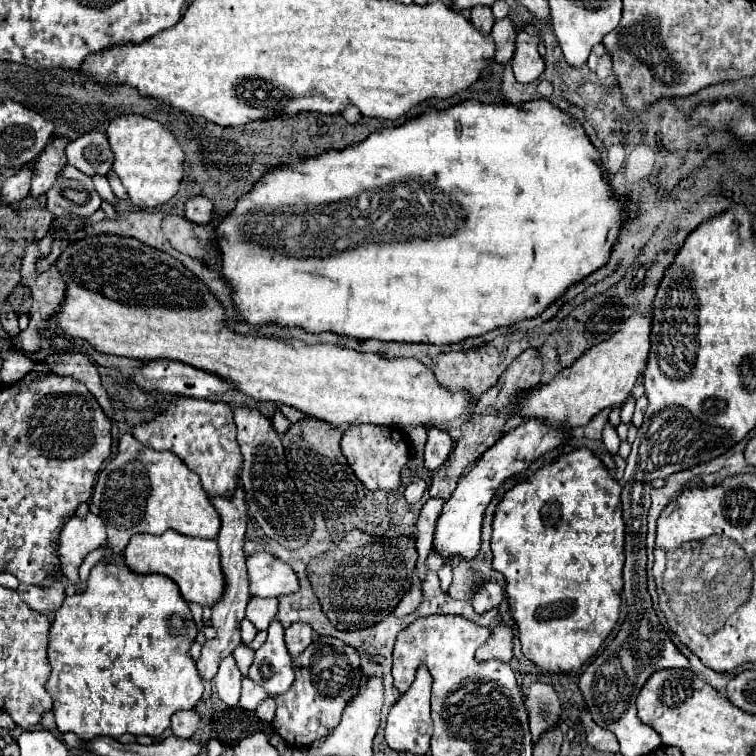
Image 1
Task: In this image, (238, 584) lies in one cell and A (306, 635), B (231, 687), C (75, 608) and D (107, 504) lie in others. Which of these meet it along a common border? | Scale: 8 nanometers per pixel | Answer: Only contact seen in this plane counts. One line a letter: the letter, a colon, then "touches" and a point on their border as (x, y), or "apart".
A: apart
B: touches (219, 664)
C: touches (197, 670)
D: touches (218, 516)

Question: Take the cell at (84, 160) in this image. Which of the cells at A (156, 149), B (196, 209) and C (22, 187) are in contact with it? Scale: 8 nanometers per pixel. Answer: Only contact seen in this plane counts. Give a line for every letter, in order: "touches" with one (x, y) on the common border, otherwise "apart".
A: touches (110, 149)
B: apart
C: apart

